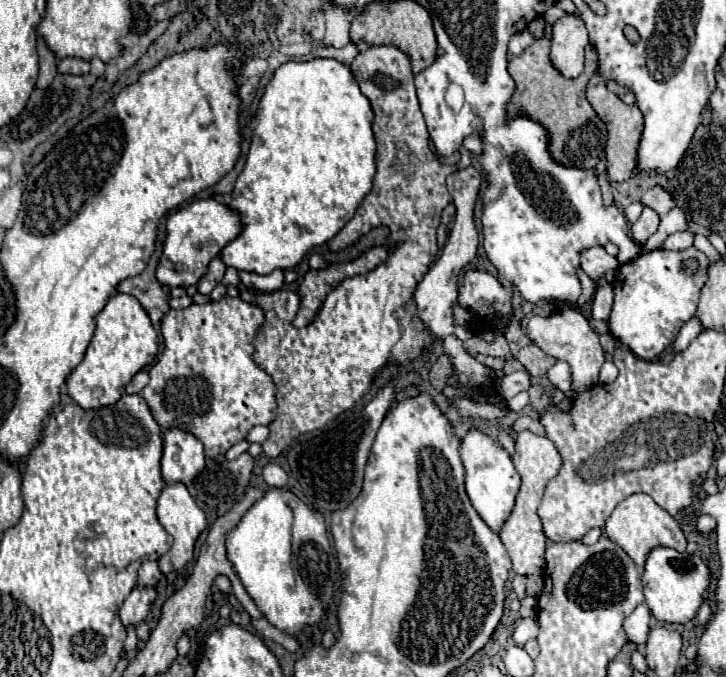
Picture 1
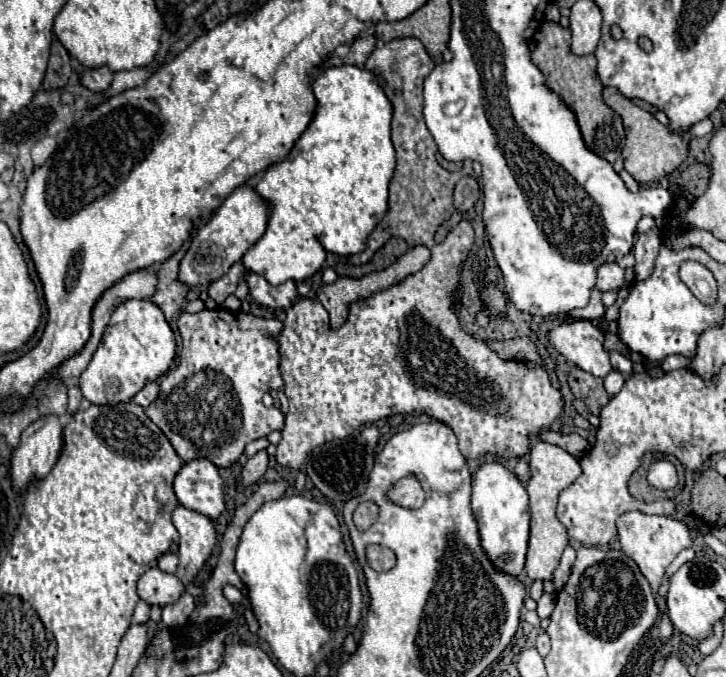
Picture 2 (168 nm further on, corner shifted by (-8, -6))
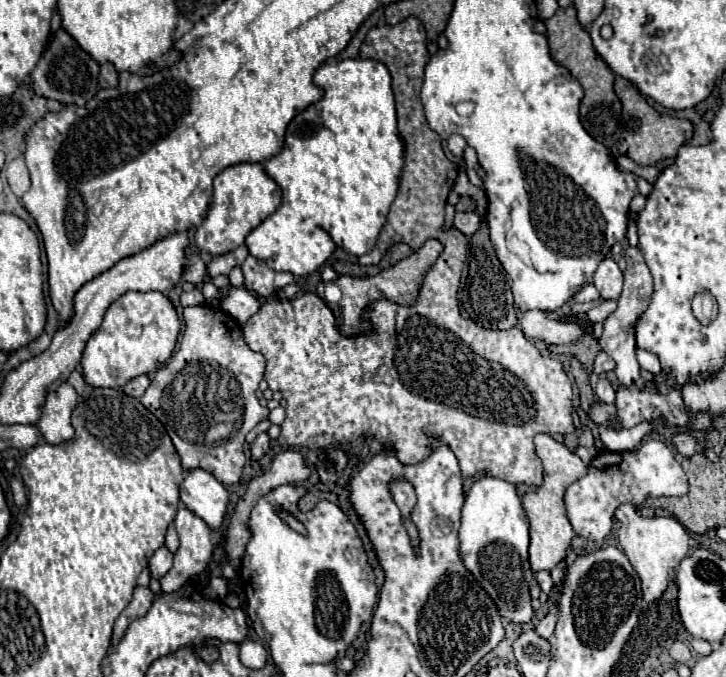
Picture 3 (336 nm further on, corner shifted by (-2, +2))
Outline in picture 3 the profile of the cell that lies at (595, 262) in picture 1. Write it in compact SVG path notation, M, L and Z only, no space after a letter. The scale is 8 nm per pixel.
M613 259L601 261L601 265L595 271L593 285L597 287L603 299L619 299L621 287L623 287L623 273L619 265Z

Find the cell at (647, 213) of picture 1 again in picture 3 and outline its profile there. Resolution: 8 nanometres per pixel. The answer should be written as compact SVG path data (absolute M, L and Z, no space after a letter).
M627 247L625 249L625 259L627 259L627 269L625 269L623 293L617 301L617 309L603 321L605 329L603 329L603 335L599 339L599 345L617 363L615 369L613 369L613 373L617 377L617 383L621 387L631 387L639 379L639 363L637 363L637 357L635 357L633 327L635 327L637 319L645 313L645 307L649 305L649 299L653 295L653 277L649 273L649 267L647 267L639 247Z

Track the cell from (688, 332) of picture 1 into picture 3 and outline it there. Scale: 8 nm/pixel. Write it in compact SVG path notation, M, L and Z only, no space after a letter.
M637 349L637 361L639 361L641 369L645 369L645 371L649 371L649 373L653 373L653 375L657 375L657 373L661 371L661 365L659 365L657 355L653 355L653 353L649 353L649 351Z

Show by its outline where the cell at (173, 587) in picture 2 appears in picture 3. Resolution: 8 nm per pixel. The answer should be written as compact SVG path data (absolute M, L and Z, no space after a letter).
M159 547L153 557L149 559L149 569L151 569L151 577L161 579L173 565L173 553L167 547Z

